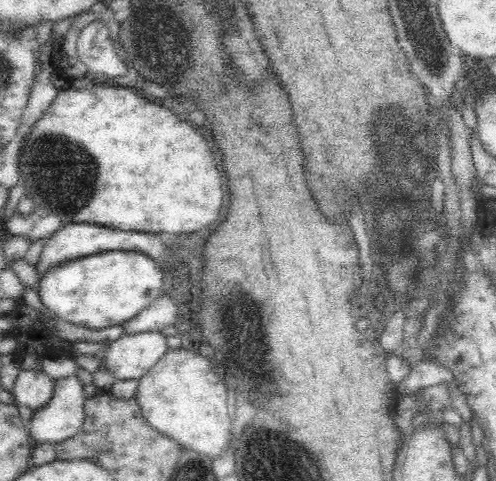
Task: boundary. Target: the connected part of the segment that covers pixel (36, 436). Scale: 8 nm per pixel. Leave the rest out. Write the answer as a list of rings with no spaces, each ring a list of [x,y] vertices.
[[[72,375],[56,379],[54,384],[54,392],[52,392],[50,403],[46,404],[45,408],[34,411],[34,415],[27,422],[27,429],[33,438],[34,444],[48,443],[55,445],[74,436],[84,425],[84,400],[86,400],[86,396],[84,396],[82,381],[78,376]]]

